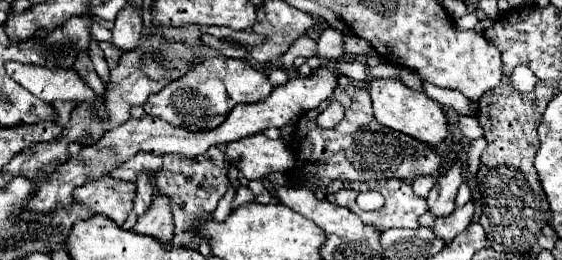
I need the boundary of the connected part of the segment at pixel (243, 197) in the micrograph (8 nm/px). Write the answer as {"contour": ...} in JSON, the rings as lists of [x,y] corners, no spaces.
{"contour":[[[240,185],[238,187],[238,191],[236,191],[236,199],[234,199],[234,205],[232,205],[232,209],[234,207],[238,207],[238,205],[242,205],[242,203],[248,203],[248,201],[254,201],[256,199],[256,195],[248,189],[248,187],[244,187],[244,185]]]}

